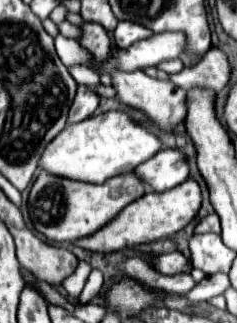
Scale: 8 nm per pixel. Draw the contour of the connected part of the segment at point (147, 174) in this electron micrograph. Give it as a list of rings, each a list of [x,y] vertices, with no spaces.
[[[161,149],[133,171],[147,189],[167,191],[189,177],[185,155],[177,149]]]

